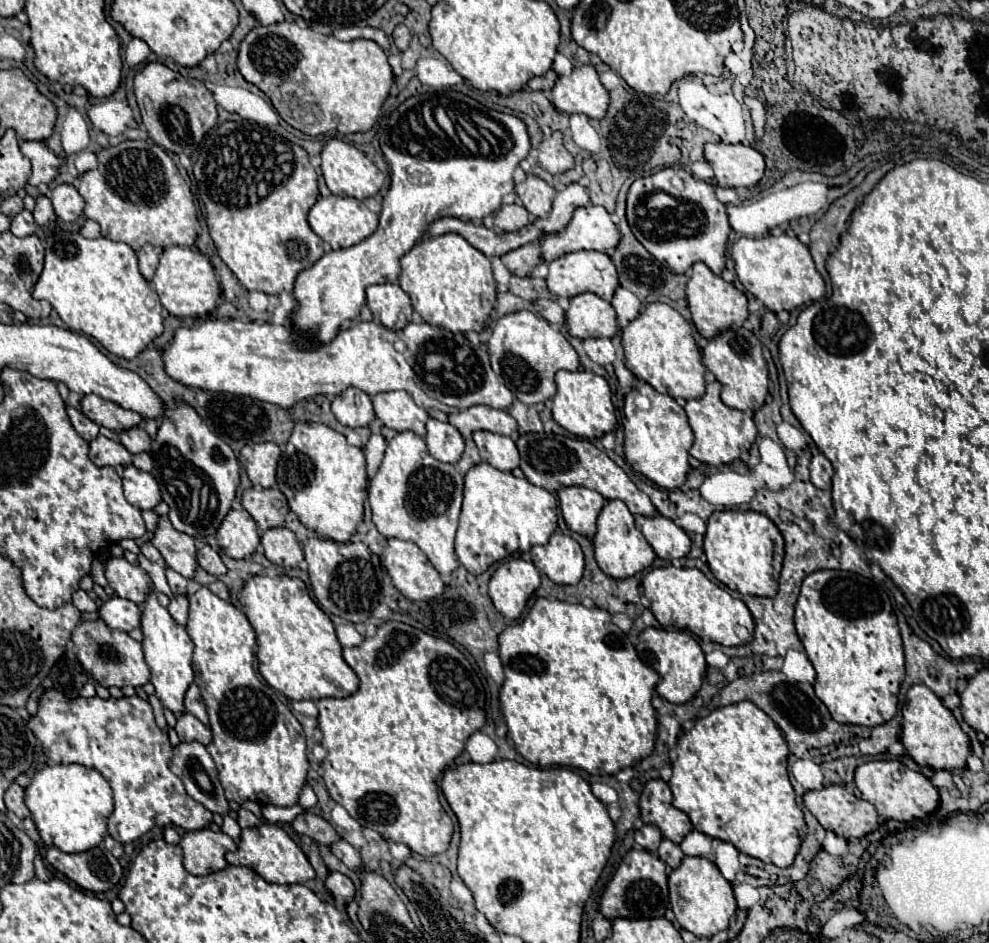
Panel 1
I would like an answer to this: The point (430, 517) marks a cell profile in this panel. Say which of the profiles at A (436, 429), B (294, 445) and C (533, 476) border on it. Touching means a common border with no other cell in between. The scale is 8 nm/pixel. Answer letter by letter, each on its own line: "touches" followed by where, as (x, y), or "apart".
A: touches (435, 457)
B: touches (367, 488)
C: apart

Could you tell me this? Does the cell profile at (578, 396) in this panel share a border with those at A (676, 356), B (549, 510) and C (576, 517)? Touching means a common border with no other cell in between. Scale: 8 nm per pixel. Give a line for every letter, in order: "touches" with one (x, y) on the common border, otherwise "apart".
A: apart
B: apart
C: apart

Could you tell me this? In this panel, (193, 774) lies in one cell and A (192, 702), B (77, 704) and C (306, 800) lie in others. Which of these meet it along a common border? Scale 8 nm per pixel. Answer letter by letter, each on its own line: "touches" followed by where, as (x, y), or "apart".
A: apart
B: touches (183, 785)
C: apart

